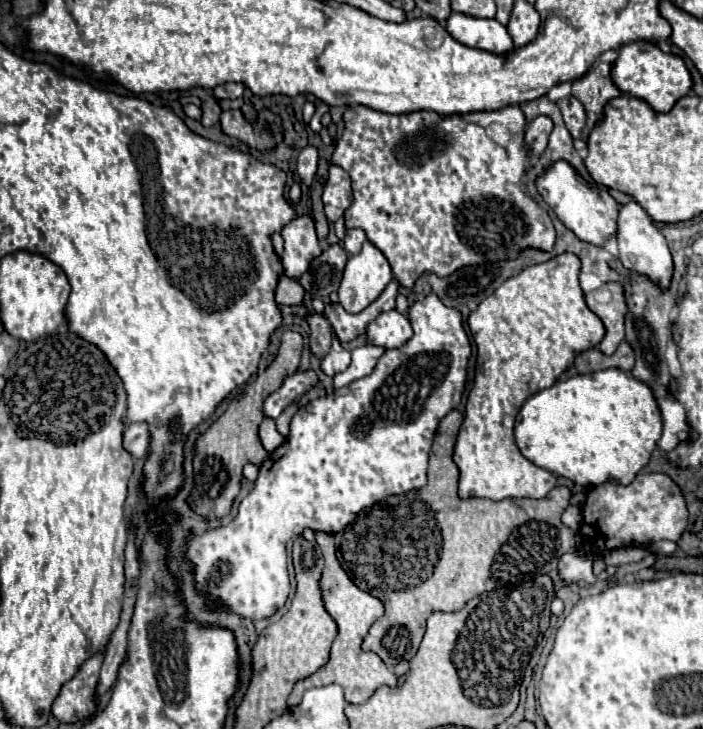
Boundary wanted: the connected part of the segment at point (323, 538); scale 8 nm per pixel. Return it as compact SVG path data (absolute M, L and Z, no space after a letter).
M317 532L315 540L323 552L325 558L325 568L323 568L323 576L321 576L321 588L323 588L323 598L325 598L325 608L329 610L329 614L333 616L333 620L339 626L339 634L333 642L331 648L331 660L319 668L313 676L299 680L287 700L289 706L297 706L301 702L301 696L307 688L315 688L315 686L327 686L327 684L339 684L345 690L345 700L351 704L363 704L369 700L369 696L379 688L379 686L395 686L397 684L397 676L385 666L385 662L375 654L375 652L367 652L361 648L363 638L367 636L367 630L371 628L371 624L383 614L383 604L359 590L351 578L347 576L347 572L341 568L337 554L335 554L335 542L331 534L325 532Z

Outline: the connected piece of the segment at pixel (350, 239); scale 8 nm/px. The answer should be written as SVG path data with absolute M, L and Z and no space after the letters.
M353 228L353 230L347 230L345 232L345 240L343 240L343 248L349 252L349 254L357 254L363 246L363 242L367 240L365 232L361 228Z

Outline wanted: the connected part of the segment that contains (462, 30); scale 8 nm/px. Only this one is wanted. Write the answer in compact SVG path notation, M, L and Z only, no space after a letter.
M453 12L447 20L447 32L465 46L483 48L493 54L505 54L505 50L513 48L507 28L497 20Z

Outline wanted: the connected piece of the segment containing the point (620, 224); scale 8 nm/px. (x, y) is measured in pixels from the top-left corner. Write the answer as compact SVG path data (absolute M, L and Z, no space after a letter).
M631 200L629 204L619 206L619 218L617 218L617 234L615 234L617 246L619 246L619 260L627 270L645 274L647 278L653 278L659 286L669 286L671 274L673 274L673 258L667 248L667 242L651 216L635 202Z

